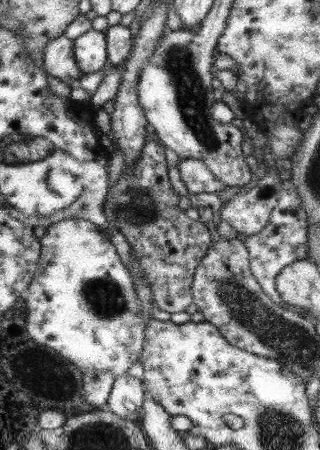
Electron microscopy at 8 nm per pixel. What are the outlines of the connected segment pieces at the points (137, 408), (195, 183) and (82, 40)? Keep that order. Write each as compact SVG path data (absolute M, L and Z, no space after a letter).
M128 373L115 378L113 388L107 402L107 409L118 418L135 422L140 418L143 402L146 398L142 381L129 376Z
M195 158L180 159L177 167L190 195L200 194L200 192L214 194L227 187L220 182L219 178L216 178L204 161Z
M90 29L73 41L73 53L82 75L98 72L108 61L106 34Z

